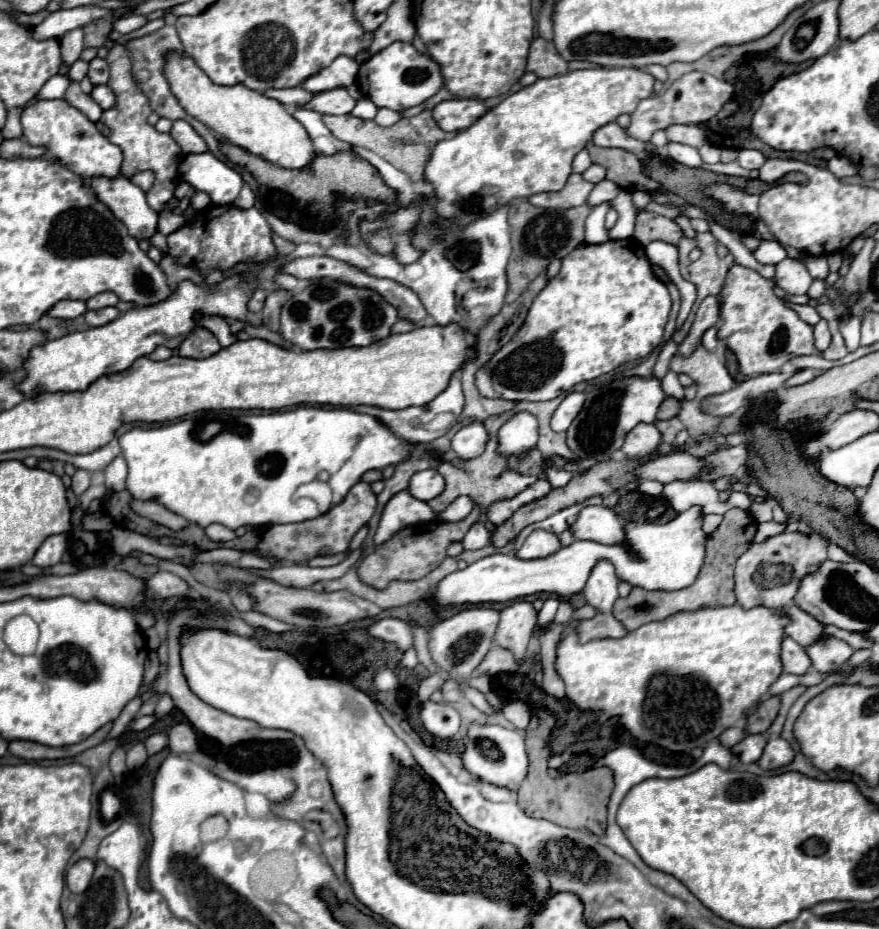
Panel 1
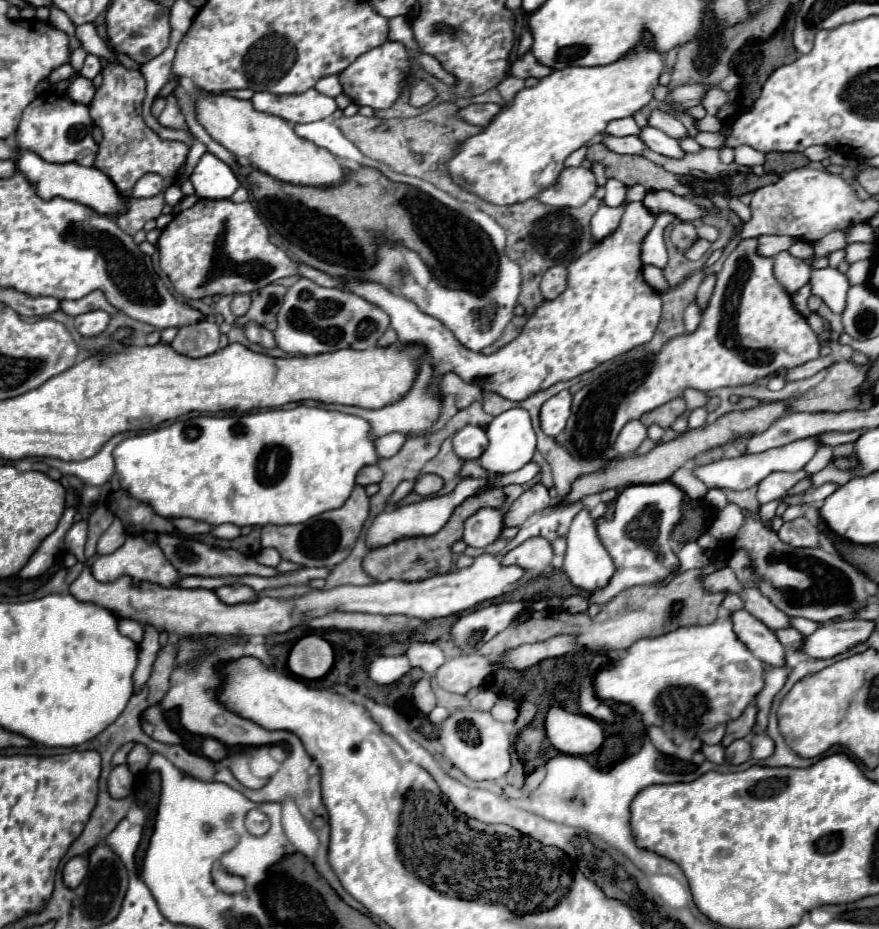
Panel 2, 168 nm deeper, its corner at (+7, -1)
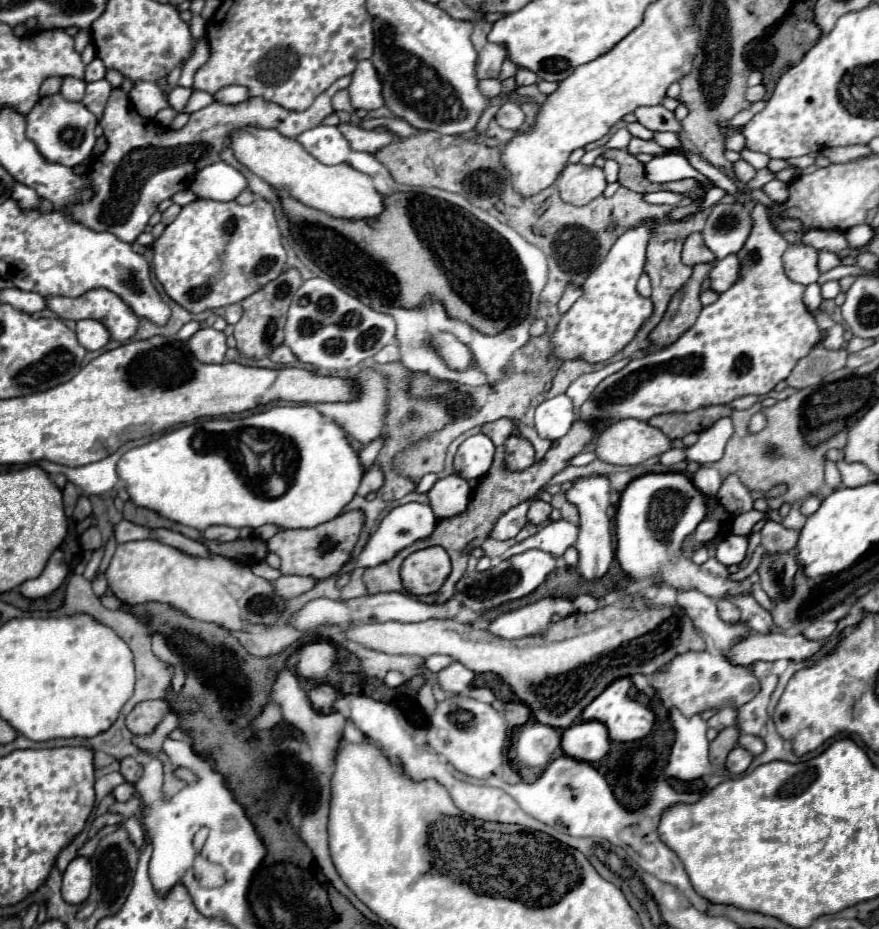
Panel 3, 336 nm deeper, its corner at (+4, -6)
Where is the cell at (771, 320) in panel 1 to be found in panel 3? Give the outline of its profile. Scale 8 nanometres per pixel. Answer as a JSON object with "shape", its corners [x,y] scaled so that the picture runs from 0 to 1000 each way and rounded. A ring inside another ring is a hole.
{"shape":[[[859,220],[857,248],[852,250],[848,265],[838,271],[841,278],[838,304],[827,314],[818,316],[816,325],[800,329],[793,347],[770,368],[750,377],[738,377],[729,385],[718,388],[709,398],[688,407],[675,420],[670,431],[663,433],[659,441],[659,452],[670,454],[672,459],[686,454],[681,461],[681,465],[686,465],[711,450],[725,450],[736,454],[747,446],[786,443],[807,435],[827,435],[834,428],[850,424],[873,426],[884,416],[884,411],[893,409],[904,396],[904,392],[911,385],[916,385],[934,366],[927,342],[914,327],[916,308],[900,304],[891,293],[889,276],[895,267],[898,260],[893,260],[893,256],[875,241],[870,222]]]}

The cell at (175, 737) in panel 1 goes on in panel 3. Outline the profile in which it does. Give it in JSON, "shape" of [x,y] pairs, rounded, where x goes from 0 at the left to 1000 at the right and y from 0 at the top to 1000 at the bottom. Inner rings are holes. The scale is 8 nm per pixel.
{"shape":[[[170,753],[160,756],[151,762],[151,766],[144,771],[144,784],[151,790],[172,790],[176,781],[188,773],[188,769],[195,766],[192,753]]]}

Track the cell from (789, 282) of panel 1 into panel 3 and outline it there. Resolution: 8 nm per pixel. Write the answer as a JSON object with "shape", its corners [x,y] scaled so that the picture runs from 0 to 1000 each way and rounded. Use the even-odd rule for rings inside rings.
{"shape":[[[909,260],[900,263],[891,273],[891,286],[898,301],[907,306],[925,306],[932,299],[929,269],[918,267]]]}

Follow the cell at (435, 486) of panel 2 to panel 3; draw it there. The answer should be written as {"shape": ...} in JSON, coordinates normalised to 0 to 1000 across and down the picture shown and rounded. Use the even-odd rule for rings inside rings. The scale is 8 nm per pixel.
{"shape":[[[513,510],[506,515],[499,515],[493,525],[486,530],[490,538],[490,547],[495,555],[502,558],[513,558],[524,553],[536,536],[536,525],[531,523],[531,517],[524,515],[522,510]]]}

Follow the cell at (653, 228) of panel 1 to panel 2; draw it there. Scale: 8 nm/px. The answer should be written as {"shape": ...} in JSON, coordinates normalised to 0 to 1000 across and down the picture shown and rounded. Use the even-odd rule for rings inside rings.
{"shape":[[[771,240],[771,242],[765,247],[762,259],[765,259],[765,264],[767,264],[774,272],[783,270],[783,268],[794,259],[792,244],[790,244],[787,240]]]}

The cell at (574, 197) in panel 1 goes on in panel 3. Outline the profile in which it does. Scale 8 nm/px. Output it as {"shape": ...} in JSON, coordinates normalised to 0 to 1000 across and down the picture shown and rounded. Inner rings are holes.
{"shape":[[[645,177],[634,194],[634,202],[641,217],[652,222],[666,222],[679,211],[686,209],[691,196],[688,187],[679,179],[663,177]]]}

